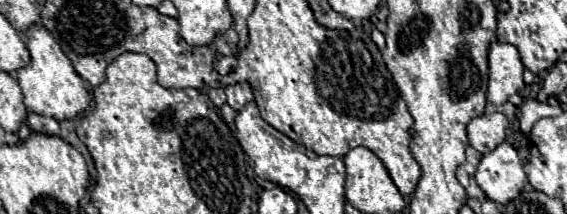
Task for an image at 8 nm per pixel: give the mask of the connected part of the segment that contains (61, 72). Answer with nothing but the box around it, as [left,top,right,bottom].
[17,24,91,122]

